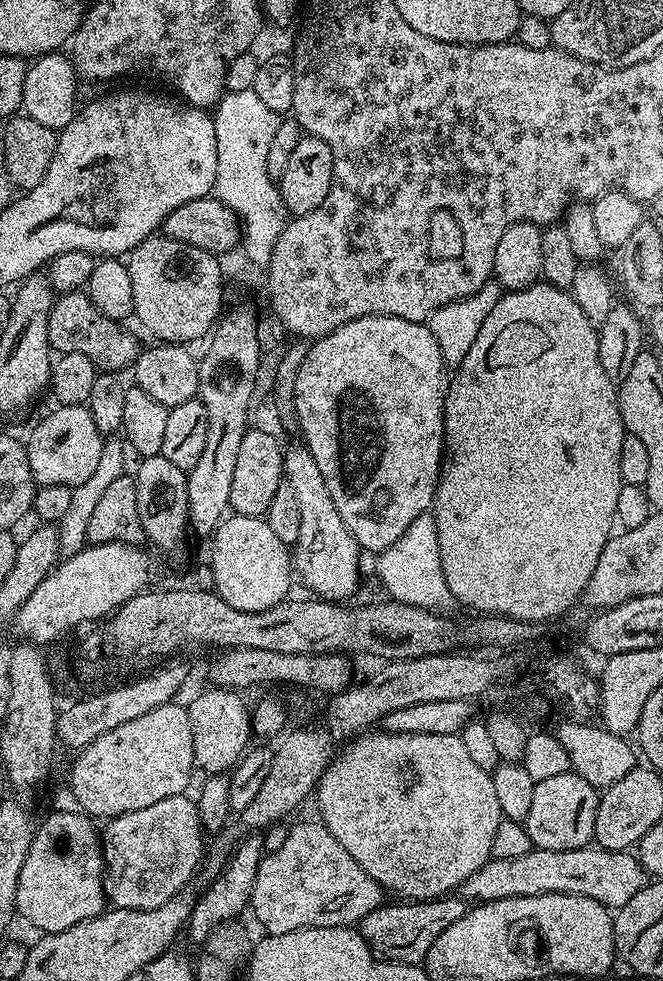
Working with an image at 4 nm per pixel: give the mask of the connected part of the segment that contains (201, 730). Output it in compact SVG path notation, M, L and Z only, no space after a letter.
M213 687L207 691L198 693L186 704L196 768L204 771L204 774L224 774L236 767L249 747L248 736L253 733L250 708L249 705L244 705L244 700L240 697L243 695L239 691Z

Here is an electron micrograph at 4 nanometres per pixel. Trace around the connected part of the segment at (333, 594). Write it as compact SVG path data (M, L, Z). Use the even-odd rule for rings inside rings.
M303 443L287 445L284 448L284 483L290 486L295 500L298 502L298 518L302 523L298 526L298 542L294 546L294 572L304 579L313 597L329 602L348 602L360 584L360 544L346 530L346 522L342 522L342 514L338 514L338 506L334 506L334 498L330 498L330 490L326 490L326 481L322 479L322 470L318 470L318 462L314 462L314 454Z

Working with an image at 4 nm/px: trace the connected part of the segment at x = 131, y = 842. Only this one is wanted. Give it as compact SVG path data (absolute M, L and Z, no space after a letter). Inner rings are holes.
M185 794L174 798L162 798L154 806L142 810L130 810L121 816L113 816L102 828L102 883L107 903L112 908L126 910L154 910L162 902L180 895L194 880L202 864L202 855L206 850L206 833L200 825L195 799Z

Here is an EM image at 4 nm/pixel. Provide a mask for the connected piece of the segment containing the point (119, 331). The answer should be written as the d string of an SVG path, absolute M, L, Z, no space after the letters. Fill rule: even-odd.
M84 290L65 292L53 299L52 309L48 312L48 343L60 354L73 352L86 355L104 374L120 374L123 368L124 371L131 369L142 351L142 344L124 326L99 312Z

